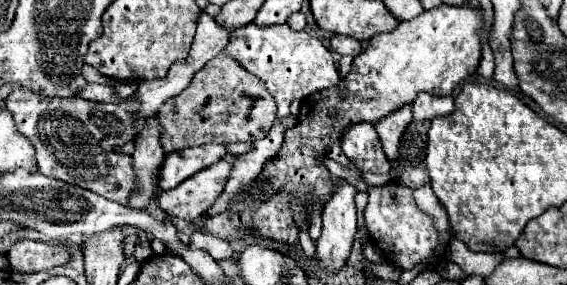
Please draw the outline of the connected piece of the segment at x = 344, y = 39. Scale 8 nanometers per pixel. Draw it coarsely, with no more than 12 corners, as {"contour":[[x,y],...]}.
{"contour":[[332,36],[330,50],[336,54],[358,56],[362,44],[356,38]]}

